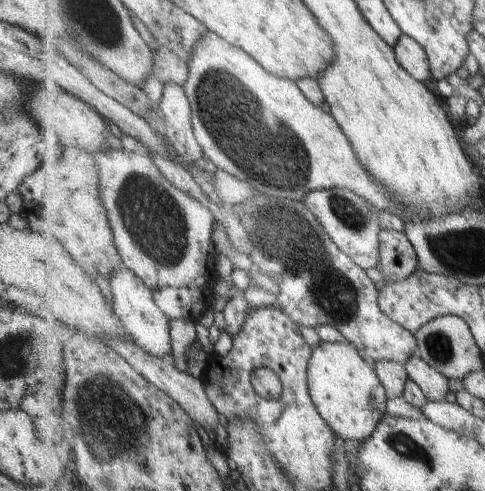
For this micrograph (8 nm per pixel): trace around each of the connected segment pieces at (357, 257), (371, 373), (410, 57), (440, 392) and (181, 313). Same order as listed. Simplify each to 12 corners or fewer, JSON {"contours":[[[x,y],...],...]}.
{"contours":[[[353,190],[309,192],[304,206],[338,248],[375,267],[383,226]],[[345,342],[314,348],[310,392],[342,440],[386,418],[373,367]],[[403,34],[393,48],[399,64],[417,81],[432,73],[427,52]],[[420,356],[405,366],[428,400],[445,401],[449,379]],[[95,154],[123,263],[169,319],[217,307],[213,214],[153,158]]]}

